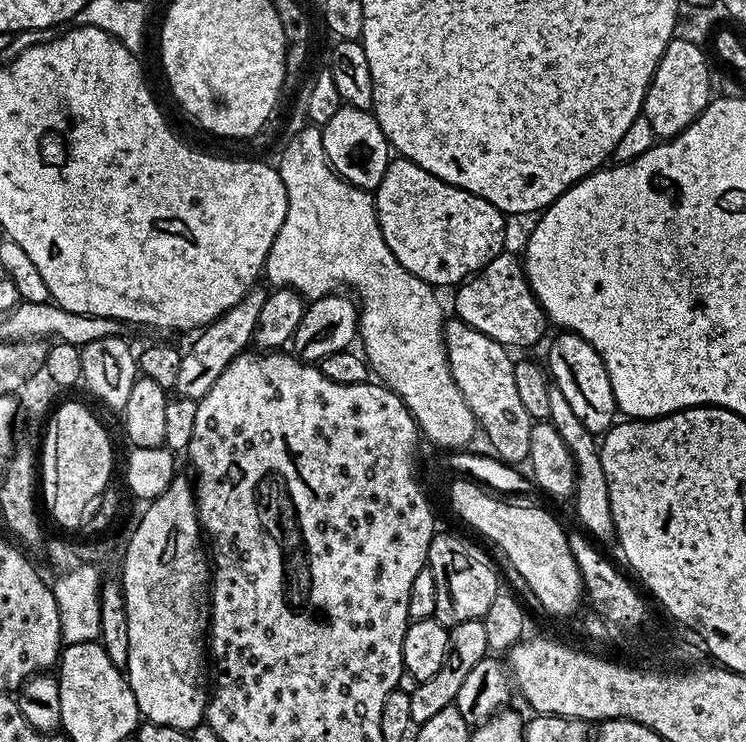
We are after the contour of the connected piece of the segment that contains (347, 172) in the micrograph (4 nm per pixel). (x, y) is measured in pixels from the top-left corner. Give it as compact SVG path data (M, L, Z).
M341 106L322 126L322 146L333 170L346 182L369 190L375 190L382 182L388 169L390 145L382 126L369 109Z

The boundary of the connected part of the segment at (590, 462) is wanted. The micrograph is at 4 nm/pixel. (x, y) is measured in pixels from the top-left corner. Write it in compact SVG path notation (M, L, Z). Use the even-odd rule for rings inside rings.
M549 383L550 416L549 421L560 433L563 442L575 459L576 480L572 502L583 529L588 531L597 541L609 540L615 535L613 515L610 514L609 486L602 471L599 447L595 435L586 430L586 426L575 417L574 410L562 395L562 390L554 383ZM600 539L600 540L599 540Z

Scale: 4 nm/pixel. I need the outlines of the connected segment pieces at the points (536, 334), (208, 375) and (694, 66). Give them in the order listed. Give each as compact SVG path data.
M511 250L501 252L483 270L475 276L469 276L455 292L455 319L466 322L466 326L474 326L474 330L494 338L494 342L517 350L516 348L528 348L540 339L545 339L544 331L548 328L548 320L550 324L550 316L545 305L543 308L536 301L539 300L537 293L528 285L524 265L517 253L515 256Z
M254 286L237 304L230 306L230 310L223 312L214 322L204 325L197 335L201 336L188 349L186 347L183 349L182 370L178 370L178 382L174 389L176 396L194 401L201 400L210 390L210 386L218 382L222 370L226 370L226 366L230 366L234 358L249 351L252 335L258 326L258 314L262 314L265 295L265 289Z
M674 38L666 46L644 99L642 114L661 141L671 140L689 128L704 113L714 96L710 65L703 50L692 40L680 39Z

